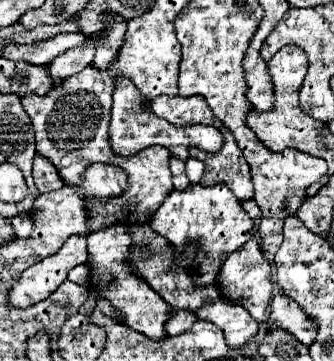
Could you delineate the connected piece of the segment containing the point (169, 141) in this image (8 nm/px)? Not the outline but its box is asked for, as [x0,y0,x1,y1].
[109,78,223,160]

